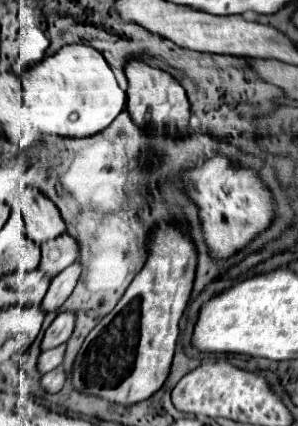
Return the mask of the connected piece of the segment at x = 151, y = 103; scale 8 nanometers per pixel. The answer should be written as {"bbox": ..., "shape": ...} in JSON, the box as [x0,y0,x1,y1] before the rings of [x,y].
{"bbox":[124,61,190,135],"shape":[[[128,61],[124,67],[128,89],[126,89],[126,107],[136,125],[156,123],[156,125],[170,125],[178,135],[186,135],[188,121],[190,121],[190,103],[182,85],[166,71],[156,69],[142,61]]]}

